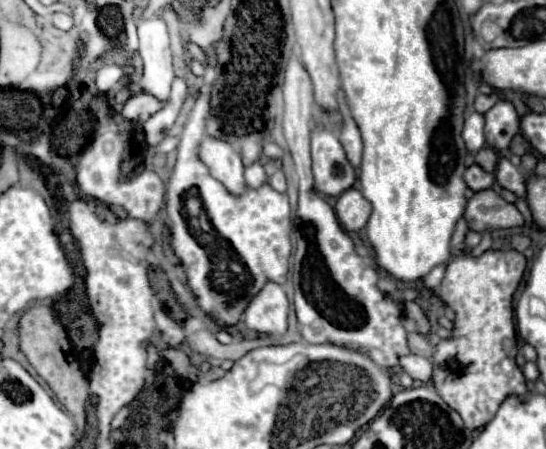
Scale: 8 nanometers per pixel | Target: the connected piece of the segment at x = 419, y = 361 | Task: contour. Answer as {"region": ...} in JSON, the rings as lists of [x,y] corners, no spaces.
{"region":[[[409,353],[409,355],[401,357],[401,365],[399,367],[405,373],[409,373],[413,379],[417,379],[417,381],[423,381],[423,383],[431,381],[431,361],[427,357]]]}

